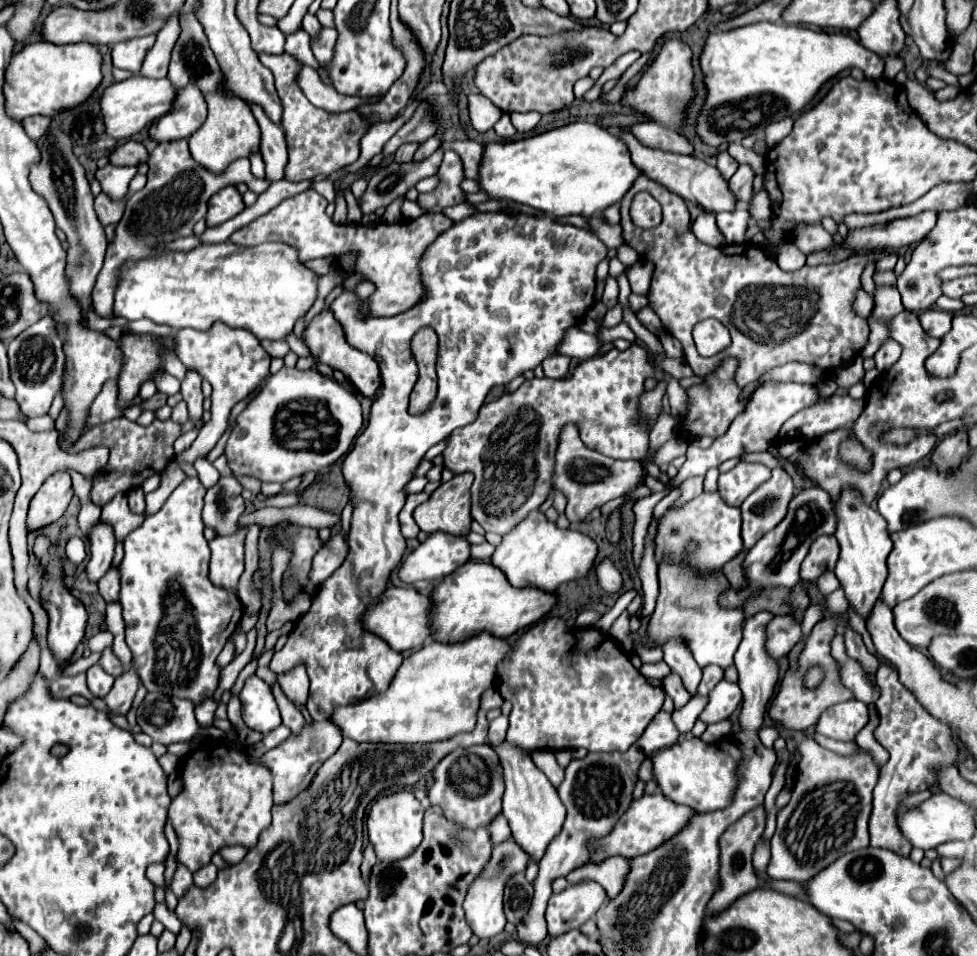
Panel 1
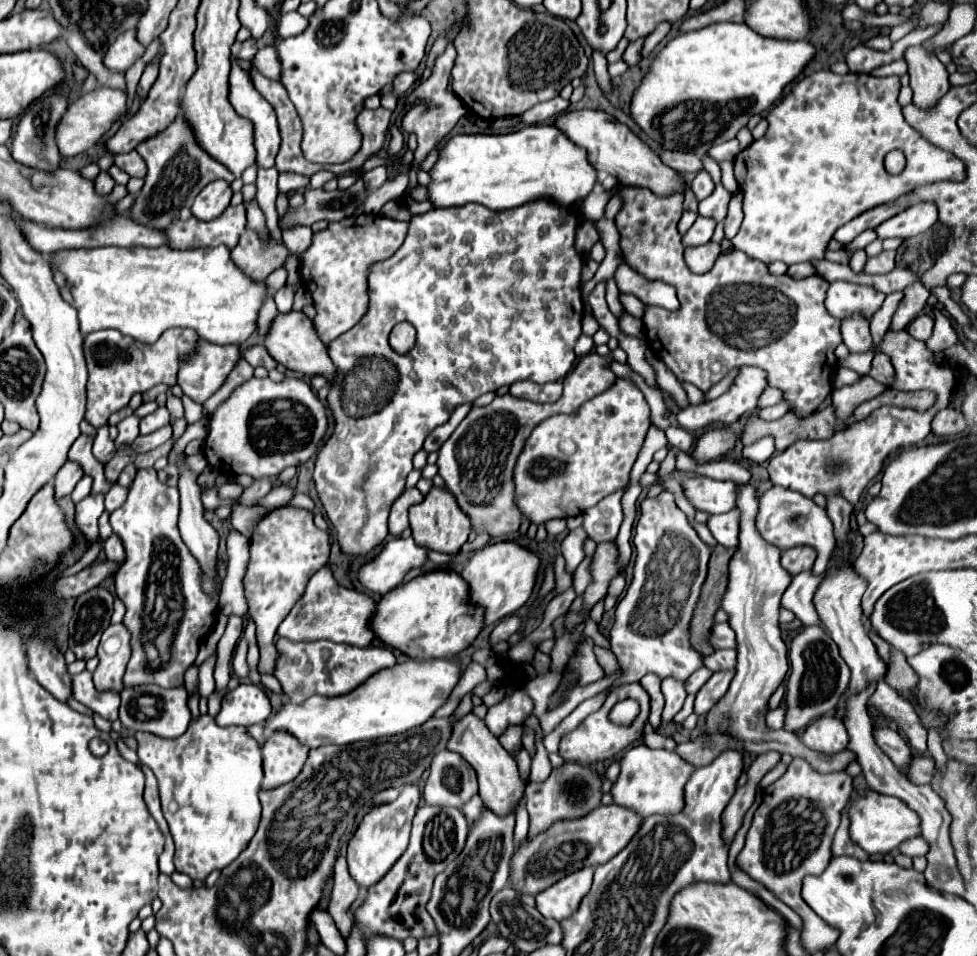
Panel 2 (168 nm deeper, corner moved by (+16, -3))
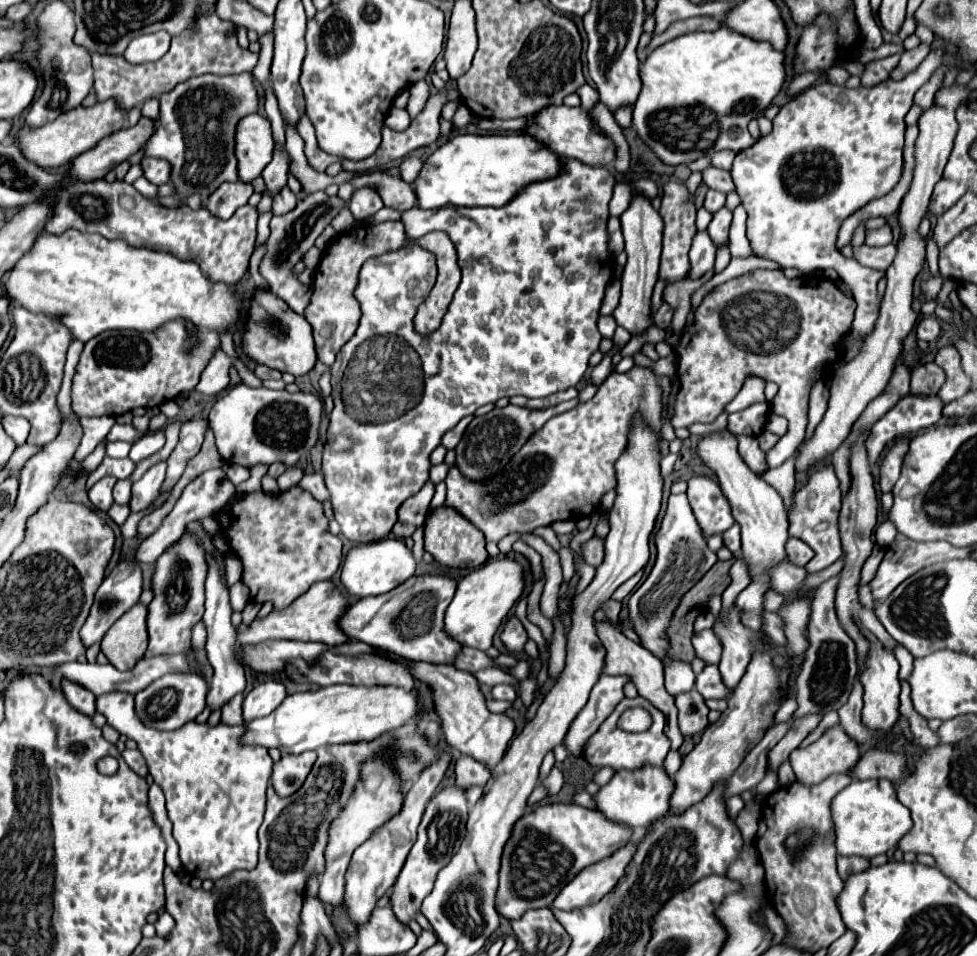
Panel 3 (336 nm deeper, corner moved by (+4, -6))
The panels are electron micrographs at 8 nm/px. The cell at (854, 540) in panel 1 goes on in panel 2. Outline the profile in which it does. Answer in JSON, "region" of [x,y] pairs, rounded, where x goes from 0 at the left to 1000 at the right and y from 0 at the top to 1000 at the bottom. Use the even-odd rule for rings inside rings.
{"region":[[[860,590],[860,594],[856,594],[854,598],[843,603],[839,615],[833,621],[835,640],[837,640],[839,649],[841,649],[841,653],[847,657],[852,669],[858,674],[860,686],[864,688],[864,692],[870,699],[868,722],[872,726],[884,724],[893,713],[899,713],[901,707],[907,705],[907,695],[899,686],[899,680],[897,680],[895,672],[890,669],[886,657],[882,655],[882,634],[880,634],[880,628],[882,628],[884,615],[886,615],[886,611],[880,607],[880,603],[876,603],[874,594],[870,590]]]}

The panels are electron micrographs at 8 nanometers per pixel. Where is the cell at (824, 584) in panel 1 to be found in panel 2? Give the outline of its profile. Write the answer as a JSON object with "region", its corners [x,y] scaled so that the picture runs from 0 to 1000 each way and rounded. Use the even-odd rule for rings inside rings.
{"region":[[[790,508],[784,517],[778,521],[778,536],[776,536],[776,554],[778,559],[794,569],[798,575],[811,573],[811,571],[831,571],[837,579],[831,594],[835,601],[841,601],[847,592],[854,565],[852,565],[852,546],[845,540],[845,533],[837,529],[831,521],[825,521],[823,517],[798,508]]]}

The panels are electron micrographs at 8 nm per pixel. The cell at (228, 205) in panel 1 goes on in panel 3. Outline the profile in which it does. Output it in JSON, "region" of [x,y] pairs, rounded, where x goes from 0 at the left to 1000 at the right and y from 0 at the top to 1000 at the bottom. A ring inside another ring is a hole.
{"region":[[[250,189],[242,191],[227,191],[211,210],[211,219],[215,225],[221,225],[225,229],[233,229],[244,217],[252,214],[258,204],[258,194]]]}

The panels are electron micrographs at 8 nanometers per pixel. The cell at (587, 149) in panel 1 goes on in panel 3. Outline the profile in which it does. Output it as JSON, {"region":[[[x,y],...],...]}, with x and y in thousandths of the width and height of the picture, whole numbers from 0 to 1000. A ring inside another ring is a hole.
{"region":[[[467,139],[444,158],[432,175],[426,189],[426,206],[432,219],[450,219],[456,214],[467,217],[516,217],[540,191],[565,187],[573,181],[575,164],[561,158],[557,150],[540,139],[522,141],[481,141]]]}

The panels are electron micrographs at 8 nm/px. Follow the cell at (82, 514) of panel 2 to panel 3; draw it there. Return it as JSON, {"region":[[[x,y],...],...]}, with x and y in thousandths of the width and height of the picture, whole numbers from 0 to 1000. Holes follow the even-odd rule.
{"region":[[[106,499],[106,501],[102,501],[92,514],[90,514],[90,520],[92,520],[92,524],[94,524],[94,528],[98,530],[98,532],[102,532],[102,535],[111,535],[113,530],[115,530],[115,526],[117,526],[117,522],[115,522],[115,512],[117,512],[117,507],[119,507],[119,499]]]}

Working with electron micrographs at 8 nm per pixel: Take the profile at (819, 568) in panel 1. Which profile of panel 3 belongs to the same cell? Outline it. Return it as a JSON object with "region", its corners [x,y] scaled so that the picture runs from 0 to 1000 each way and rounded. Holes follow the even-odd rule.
{"region":[[[807,564],[807,568],[805,568],[805,576],[807,576],[807,583],[809,583],[809,587],[813,589],[813,591],[817,591],[817,593],[823,593],[831,583],[833,583],[833,576],[823,568],[823,566],[819,566],[819,564]]]}

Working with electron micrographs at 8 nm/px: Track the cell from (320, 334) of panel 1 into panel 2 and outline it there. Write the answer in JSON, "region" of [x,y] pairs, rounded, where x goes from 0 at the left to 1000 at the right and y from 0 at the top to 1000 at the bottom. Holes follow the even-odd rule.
{"region":[[[299,324],[295,328],[285,328],[280,333],[280,337],[276,339],[276,345],[270,351],[268,362],[285,381],[293,383],[299,389],[307,389],[307,391],[315,391],[315,393],[330,391],[330,393],[336,393],[336,400],[340,400],[340,395],[344,393],[344,385],[334,368],[334,362],[323,351],[323,345],[319,343],[319,335],[313,333],[309,326]]]}

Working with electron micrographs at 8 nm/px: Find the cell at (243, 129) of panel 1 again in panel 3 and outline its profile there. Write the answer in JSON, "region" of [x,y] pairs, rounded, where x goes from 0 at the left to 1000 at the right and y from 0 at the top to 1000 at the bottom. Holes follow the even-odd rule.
{"region":[[[252,120],[242,133],[242,166],[246,189],[256,191],[278,168],[278,135],[276,127],[268,120]]]}

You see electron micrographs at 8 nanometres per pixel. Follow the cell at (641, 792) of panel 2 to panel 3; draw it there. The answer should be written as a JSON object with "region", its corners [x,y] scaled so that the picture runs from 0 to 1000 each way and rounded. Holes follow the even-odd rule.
{"region":[[[655,802],[655,806],[633,806],[622,821],[608,834],[612,848],[631,861],[645,863],[649,869],[659,869],[667,859],[684,853],[684,832],[688,832],[688,813],[680,802]]]}

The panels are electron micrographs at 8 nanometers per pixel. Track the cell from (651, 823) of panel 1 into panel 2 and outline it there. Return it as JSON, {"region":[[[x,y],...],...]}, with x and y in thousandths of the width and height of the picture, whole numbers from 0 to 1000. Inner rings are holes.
{"region":[[[631,841],[624,843],[612,843],[606,849],[602,849],[596,856],[585,858],[569,858],[565,866],[553,870],[545,879],[536,879],[522,897],[522,923],[528,935],[545,935],[559,931],[561,927],[569,925],[573,918],[581,916],[583,912],[590,912],[598,906],[614,906],[618,900],[624,900],[643,883],[643,879],[651,872],[651,866],[655,866],[655,858],[649,849],[643,849],[643,845],[633,845]]]}

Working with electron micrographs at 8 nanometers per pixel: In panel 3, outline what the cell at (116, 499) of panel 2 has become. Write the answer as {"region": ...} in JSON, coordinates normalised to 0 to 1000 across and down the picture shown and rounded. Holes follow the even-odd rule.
{"region":[[[131,501],[127,503],[121,503],[119,509],[117,509],[117,526],[121,528],[131,528],[133,526],[133,520],[135,520],[135,505]]]}

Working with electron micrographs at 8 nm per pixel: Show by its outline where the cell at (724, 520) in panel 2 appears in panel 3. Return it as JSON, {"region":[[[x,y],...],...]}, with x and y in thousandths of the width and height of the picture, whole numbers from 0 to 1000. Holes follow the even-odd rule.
{"region":[[[751,547],[745,555],[741,555],[739,564],[741,564],[741,570],[743,570],[749,578],[755,578],[755,576],[757,576],[757,549]]]}

